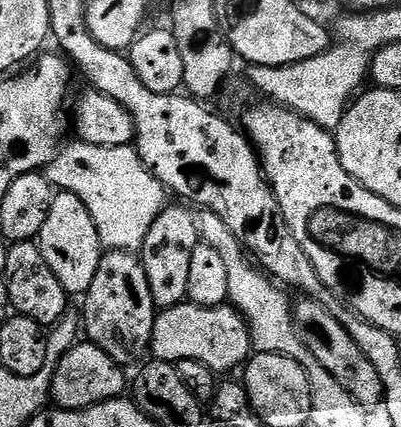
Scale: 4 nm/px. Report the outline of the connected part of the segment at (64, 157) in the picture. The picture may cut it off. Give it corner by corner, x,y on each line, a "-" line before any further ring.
78,140
72,143
72,146
64,145
56,153
55,159
45,167
47,179
56,191
75,193
80,198
82,204
85,204
85,208
88,209
93,224
96,225
102,245
107,250
138,251
142,247
153,220
164,208
165,187
145,168
145,164
139,159
139,151
134,145
97,148
93,144
85,144

